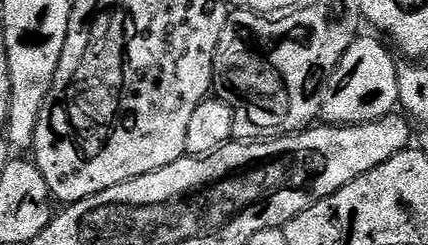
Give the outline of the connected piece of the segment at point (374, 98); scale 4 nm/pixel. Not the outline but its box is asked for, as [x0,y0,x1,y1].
[319,37,399,127]

